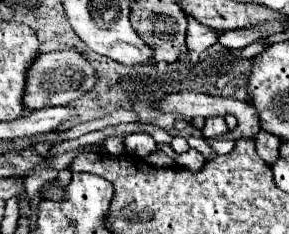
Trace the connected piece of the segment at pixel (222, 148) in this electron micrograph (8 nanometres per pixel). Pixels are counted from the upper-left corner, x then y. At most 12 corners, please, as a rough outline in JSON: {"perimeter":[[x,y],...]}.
{"perimeter":[[205,139],[217,155],[227,155],[235,141]]}

